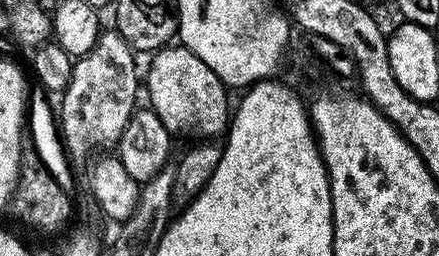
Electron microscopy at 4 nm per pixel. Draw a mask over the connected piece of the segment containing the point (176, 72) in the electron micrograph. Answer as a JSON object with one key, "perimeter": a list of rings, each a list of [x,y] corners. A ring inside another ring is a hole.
{"perimeter":[[[180,43],[156,50],[151,60],[149,74],[143,77],[143,89],[149,92],[147,105],[159,115],[159,123],[167,127],[170,135],[194,133],[197,139],[220,138],[231,124],[231,101],[229,105],[230,94],[219,75]]]}

